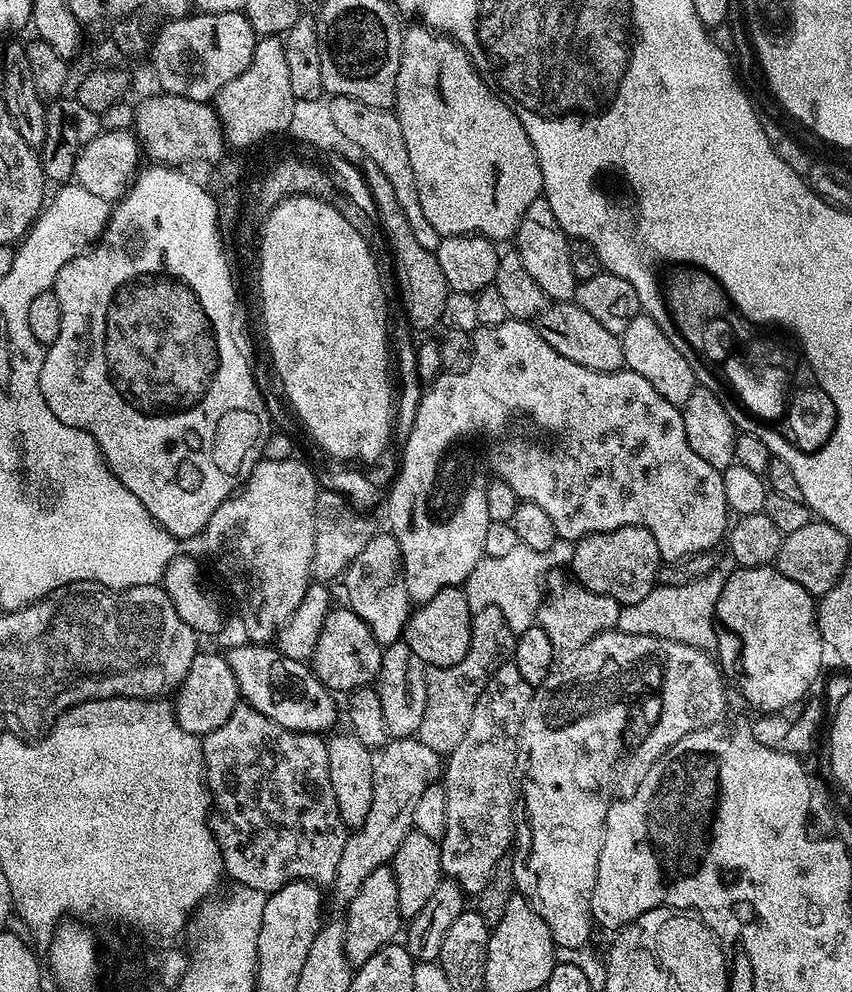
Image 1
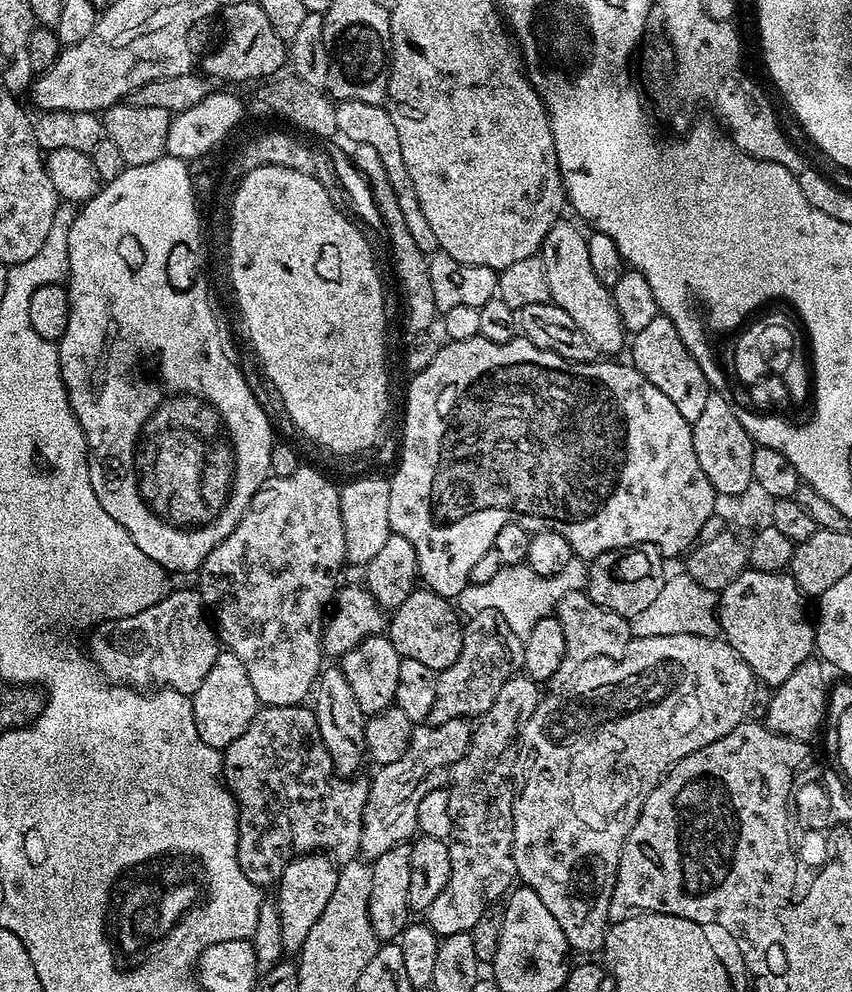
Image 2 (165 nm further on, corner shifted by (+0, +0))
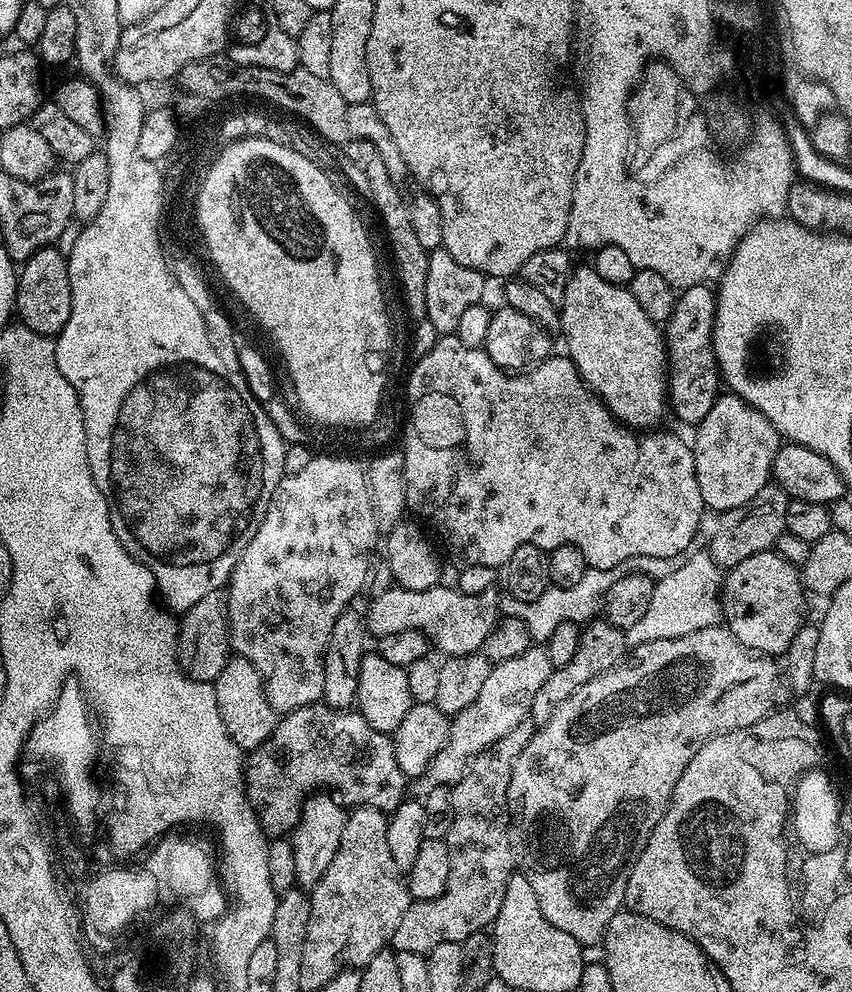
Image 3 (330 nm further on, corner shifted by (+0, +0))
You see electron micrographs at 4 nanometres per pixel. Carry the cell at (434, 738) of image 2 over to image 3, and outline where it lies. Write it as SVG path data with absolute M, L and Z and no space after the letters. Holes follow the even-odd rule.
M530 646L522 656L509 660L501 660L490 670L486 682L482 682L482 690L478 690L478 698L466 706L466 710L451 717L448 738L444 748L434 754L430 766L423 776L419 777L421 793L428 793L431 788L442 788L456 784L468 773L468 765L480 752L491 748L503 736L508 736L516 728L529 719L534 702L534 694L542 690L542 682L550 678L553 671L547 651L540 646Z

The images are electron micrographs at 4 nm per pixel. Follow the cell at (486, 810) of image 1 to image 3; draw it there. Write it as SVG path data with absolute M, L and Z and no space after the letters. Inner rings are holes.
M523 727L516 728L485 752L478 753L468 765L468 773L456 784L451 785L454 822L450 822L446 837L450 854L448 885L442 894L438 894L438 898L412 900L409 903L406 914L400 919L400 928L394 930L392 935L391 947L396 952L426 954L434 950L434 946L442 946L442 942L460 944L468 936L474 936L476 932L483 932L489 926L495 925L498 910L502 910L502 898L506 898L506 886L518 864L518 856L514 851L512 813L508 811L508 787L516 756L522 754L528 744L529 733L524 731Z

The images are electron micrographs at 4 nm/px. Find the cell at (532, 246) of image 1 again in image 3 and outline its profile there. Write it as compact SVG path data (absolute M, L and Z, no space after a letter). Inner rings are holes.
M577 267L566 286L566 298L559 313L559 327L564 328L564 340L568 343L567 355L580 375L605 401L611 402L612 414L617 420L632 430L651 429L648 428L651 424L663 418L664 408L666 412L666 340L661 329L642 314L642 306L634 302L631 291L606 282L595 267Z

